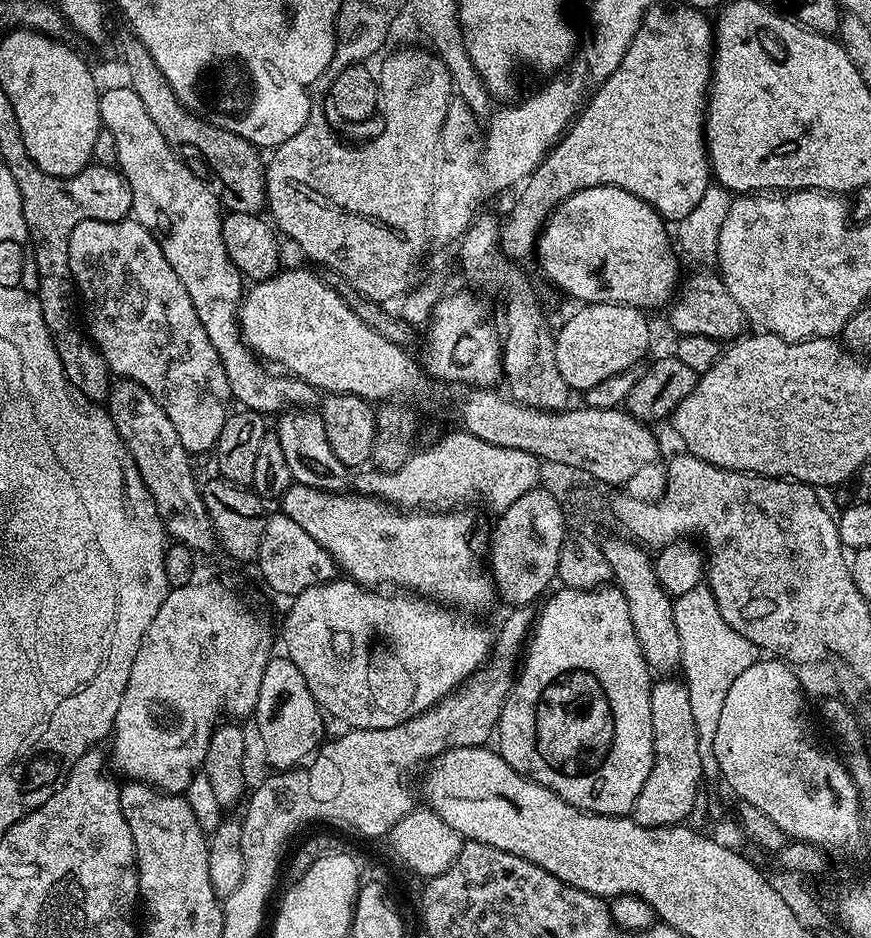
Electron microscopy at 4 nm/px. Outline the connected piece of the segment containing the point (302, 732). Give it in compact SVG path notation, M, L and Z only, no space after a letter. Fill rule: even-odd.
M284 654L273 655L262 674L255 720L256 732L264 743L264 756L272 770L287 770L305 763L326 736L326 720L320 705L314 694L310 694L302 670L298 670L298 666L294 666L294 662Z

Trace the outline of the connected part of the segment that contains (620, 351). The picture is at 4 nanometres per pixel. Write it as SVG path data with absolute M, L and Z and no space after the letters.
M584 304L555 333L556 361L569 389L583 390L598 386L602 378L617 376L627 368L641 363L648 352L652 332L648 320L639 308L625 304Z

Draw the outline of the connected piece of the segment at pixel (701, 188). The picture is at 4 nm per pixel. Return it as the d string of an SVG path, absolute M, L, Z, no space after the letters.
M657 2L644 16L638 34L634 34L634 42L630 42L630 46L626 50L626 58L622 58L622 62L618 62L618 70L614 70L610 74L610 78L606 78L606 82L601 88L597 88L595 92L591 93L590 99L583 105L582 111L573 119L564 135L552 145L552 149L548 151L544 161L528 177L522 191L528 196L548 196L554 188L572 182L573 196L594 186L618 186L622 190L642 198L655 212L660 213L665 221L678 222L682 218L686 218L686 214L690 214L690 210L694 210L694 206L698 206L702 194L706 194L706 190L710 186L710 165L704 146L704 113L712 83L714 24L711 19L707 20L704 16L707 15L701 9L692 8L687 2L680 2L680 4Z

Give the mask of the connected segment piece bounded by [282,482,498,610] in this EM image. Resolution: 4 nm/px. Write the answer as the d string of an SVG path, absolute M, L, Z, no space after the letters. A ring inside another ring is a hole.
M293 482L282 497L283 515L294 518L294 522L298 522L298 526L302 526L302 530L318 542L318 546L325 548L347 579L368 590L379 589L379 584L397 584L400 587L397 589L424 598L435 598L460 610L488 608L492 603L497 603L496 586L486 571L486 560L481 549L480 552L476 549L480 540L472 536L472 520L466 513L461 510L448 510L443 514L432 510L405 510L375 496L348 495L344 492L323 492L320 488Z

